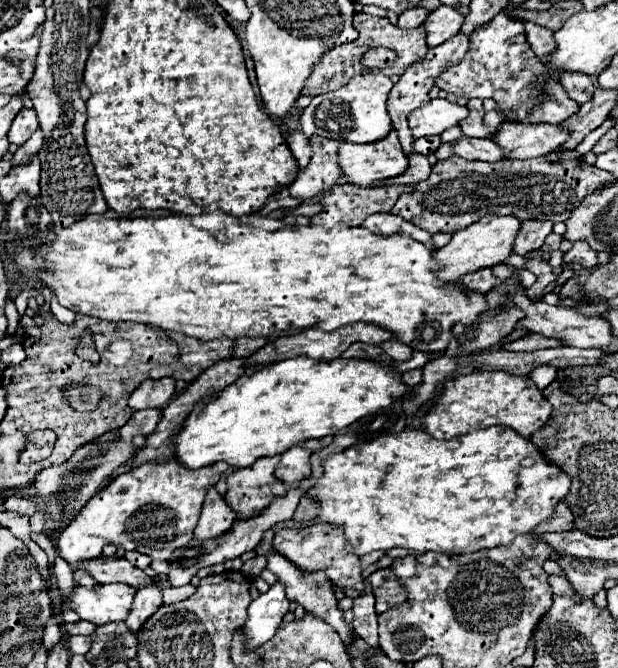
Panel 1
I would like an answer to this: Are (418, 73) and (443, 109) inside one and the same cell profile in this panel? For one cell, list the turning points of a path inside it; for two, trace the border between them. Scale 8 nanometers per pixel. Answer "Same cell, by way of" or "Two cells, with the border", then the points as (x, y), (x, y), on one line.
Two cells, with the border (415, 138), (408, 125), (408, 117), (412, 111), (427, 105), (431, 100)

